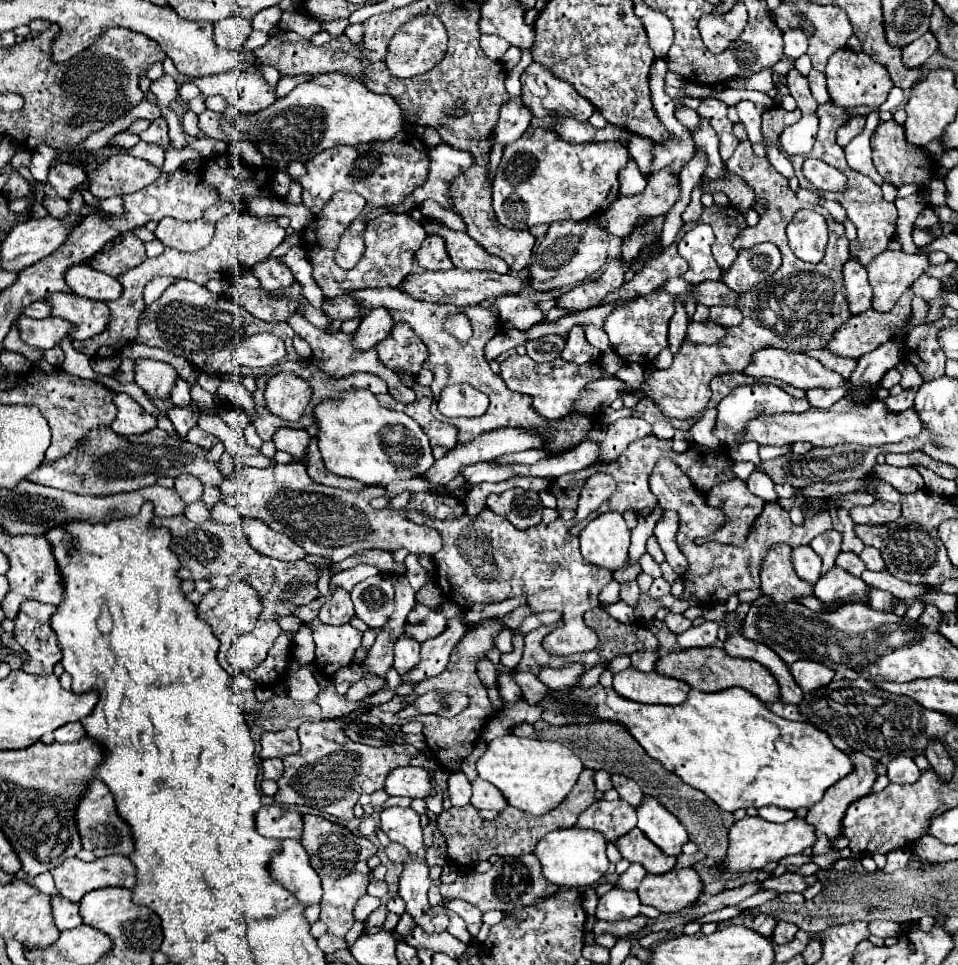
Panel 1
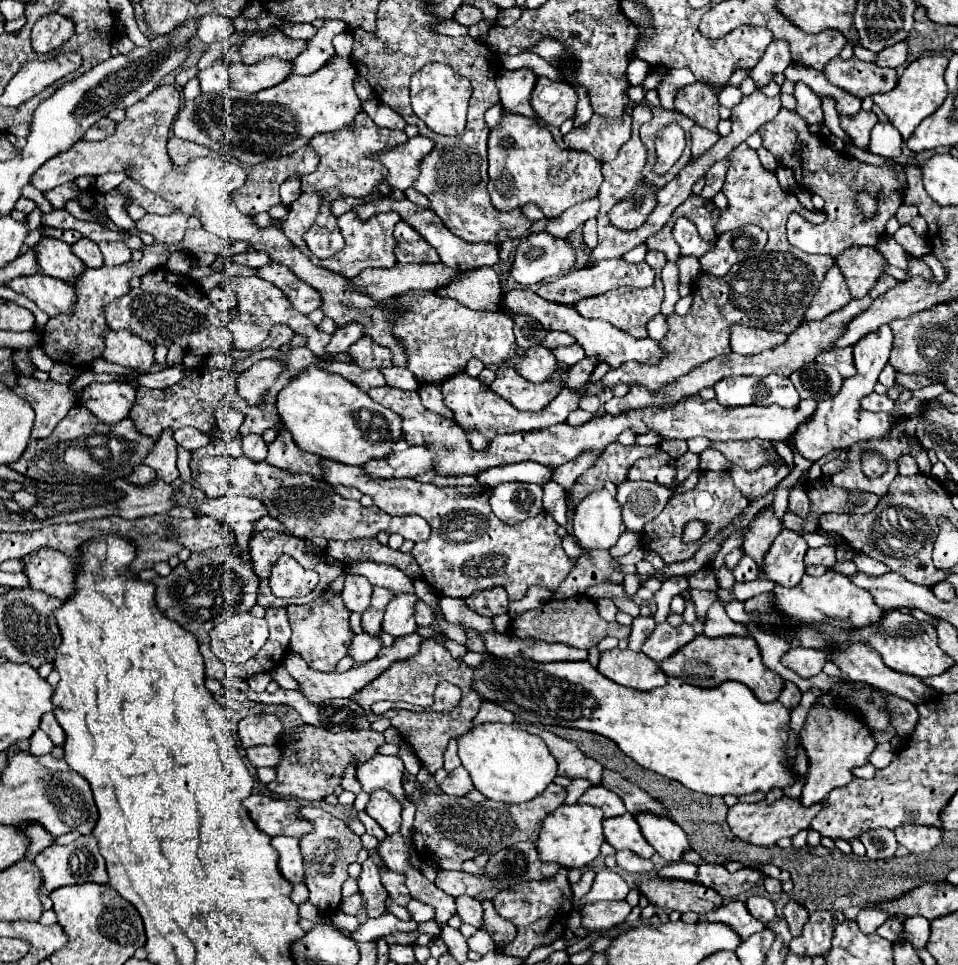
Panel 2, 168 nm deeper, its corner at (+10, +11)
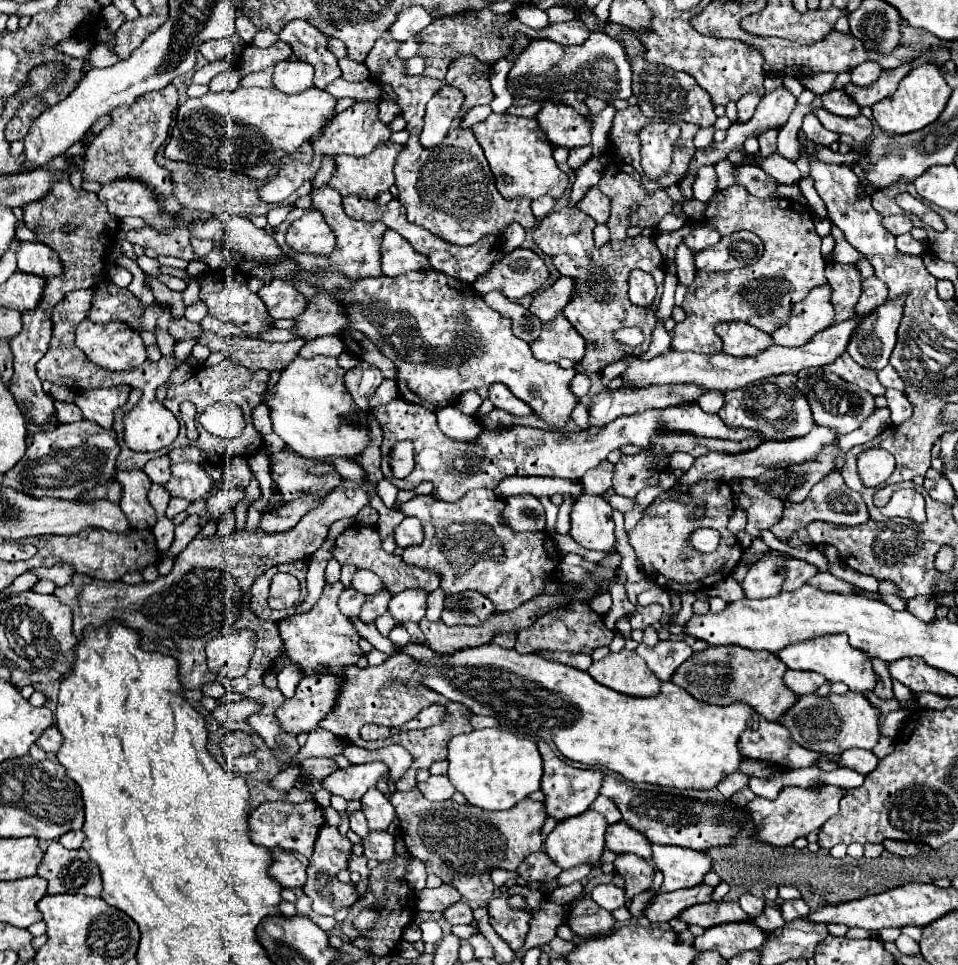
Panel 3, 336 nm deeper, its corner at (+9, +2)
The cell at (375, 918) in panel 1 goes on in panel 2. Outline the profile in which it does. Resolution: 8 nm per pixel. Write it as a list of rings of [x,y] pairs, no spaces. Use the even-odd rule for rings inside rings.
[[[361,894],[343,898],[343,902],[341,902],[341,912],[343,912],[343,914],[353,914],[353,916],[357,916],[359,910],[363,910],[363,898],[361,898]]]

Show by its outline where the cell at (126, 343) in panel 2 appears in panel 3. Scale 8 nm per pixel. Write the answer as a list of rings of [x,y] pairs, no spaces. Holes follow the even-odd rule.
[[[88,319],[80,321],[76,327],[76,345],[84,351],[84,355],[92,363],[104,369],[110,369],[110,371],[128,371],[128,369],[140,367],[146,361],[146,347],[140,335],[134,329],[130,329],[126,323],[120,323],[120,321],[112,321],[106,325],[92,323]]]

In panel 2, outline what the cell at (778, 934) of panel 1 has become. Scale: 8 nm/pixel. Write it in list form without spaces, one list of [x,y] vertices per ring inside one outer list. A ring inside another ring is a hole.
[[[751,896],[751,898],[747,900],[747,908],[749,908],[749,912],[751,912],[757,920],[761,920],[763,924],[771,924],[771,922],[777,918],[773,902],[767,900],[767,898]]]

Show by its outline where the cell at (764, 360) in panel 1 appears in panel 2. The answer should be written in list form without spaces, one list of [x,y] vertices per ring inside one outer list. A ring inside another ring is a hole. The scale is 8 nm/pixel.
[[[735,326],[731,332],[731,350],[743,356],[755,356],[785,342],[787,342],[787,334],[783,332],[767,332],[747,326]]]

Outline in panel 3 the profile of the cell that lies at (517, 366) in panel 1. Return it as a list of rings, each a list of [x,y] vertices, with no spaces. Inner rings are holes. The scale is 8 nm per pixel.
[[[492,385],[488,389],[488,399],[494,403],[496,409],[502,409],[502,411],[508,411],[510,415],[520,415],[520,417],[528,417],[532,415],[532,409],[528,409],[528,405],[524,405],[524,401],[516,399],[510,389],[506,389],[506,385]]]

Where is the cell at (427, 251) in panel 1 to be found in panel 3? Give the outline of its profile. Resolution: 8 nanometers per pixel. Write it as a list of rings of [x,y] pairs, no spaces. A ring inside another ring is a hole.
[[[390,229],[384,233],[380,243],[380,265],[384,275],[402,275],[408,271],[420,271],[428,267],[428,259],[416,253],[408,241]]]

